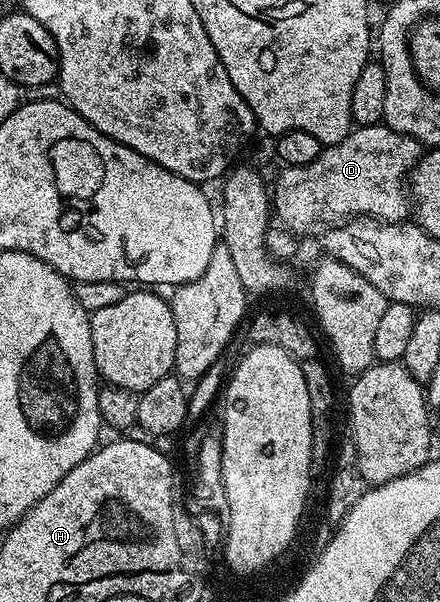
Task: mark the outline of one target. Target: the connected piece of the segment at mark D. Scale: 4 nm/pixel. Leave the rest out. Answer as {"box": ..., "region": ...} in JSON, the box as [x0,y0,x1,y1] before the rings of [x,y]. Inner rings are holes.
{"box":[271,123,422,235],"region":[[[383,123],[354,128],[339,143],[324,146],[311,163],[280,170],[277,182],[271,185],[272,216],[280,228],[298,235],[316,234],[326,224],[325,217],[334,217],[337,223],[355,217],[371,217],[386,223],[404,222],[411,213],[407,178],[422,152],[420,141],[388,129]]]}

